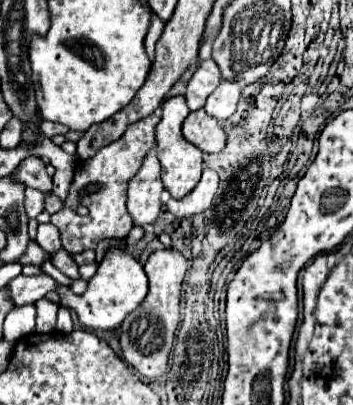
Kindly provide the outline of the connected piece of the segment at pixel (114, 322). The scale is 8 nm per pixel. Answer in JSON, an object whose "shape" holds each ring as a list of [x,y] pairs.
{"shape":[[[110,248],[104,256],[104,260],[98,266],[98,272],[94,278],[88,280],[88,290],[82,296],[72,294],[70,288],[58,286],[60,302],[66,308],[76,310],[80,322],[90,330],[114,330],[120,326],[120,322],[134,310],[138,304],[142,304],[144,296],[148,294],[148,278],[144,274],[142,264],[124,248]]]}

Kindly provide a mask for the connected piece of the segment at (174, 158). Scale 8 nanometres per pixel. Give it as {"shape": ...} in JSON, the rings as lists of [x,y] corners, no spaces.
{"shape":[[[174,96],[162,106],[162,120],[156,128],[156,150],[158,150],[158,160],[162,164],[162,182],[164,188],[170,192],[170,196],[176,200],[190,194],[202,174],[202,152],[182,136],[182,122],[186,120],[188,114],[190,110],[184,98]]]}

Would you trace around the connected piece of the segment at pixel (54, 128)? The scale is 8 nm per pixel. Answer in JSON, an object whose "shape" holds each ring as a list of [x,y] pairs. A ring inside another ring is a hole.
{"shape":[[[44,120],[44,122],[42,122],[42,132],[44,132],[44,136],[52,138],[52,136],[56,136],[56,134],[68,134],[68,128],[66,128],[64,124],[56,124],[56,122]]]}

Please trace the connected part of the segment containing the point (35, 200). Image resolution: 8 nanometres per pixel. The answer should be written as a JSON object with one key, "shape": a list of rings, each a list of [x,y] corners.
{"shape":[[[34,188],[26,190],[24,206],[26,206],[26,212],[30,218],[36,218],[44,210],[44,198],[46,198],[46,194],[40,190],[34,190]]]}

